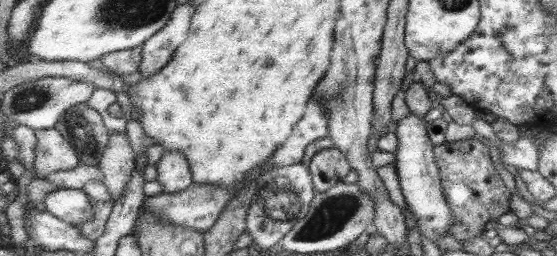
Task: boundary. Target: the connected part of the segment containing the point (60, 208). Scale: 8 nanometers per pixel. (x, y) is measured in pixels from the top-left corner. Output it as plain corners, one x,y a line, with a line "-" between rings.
60,188
46,197
45,211
75,227
91,217
91,203
81,190

